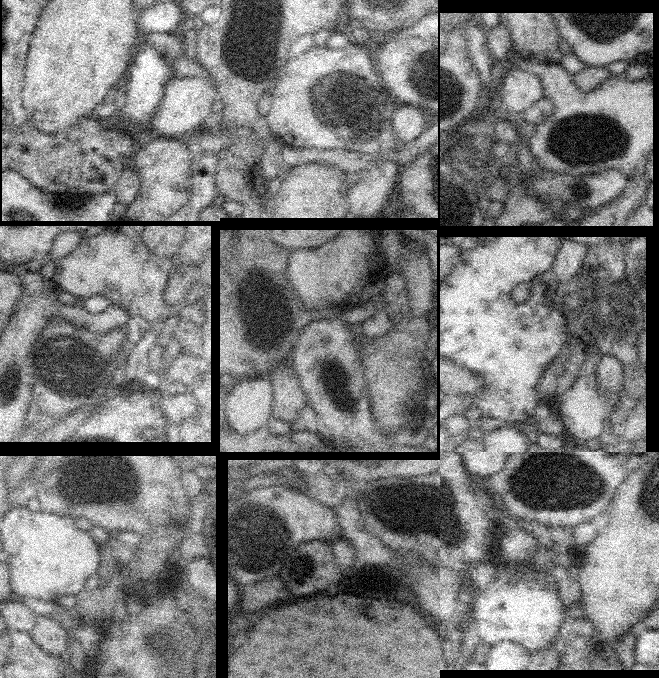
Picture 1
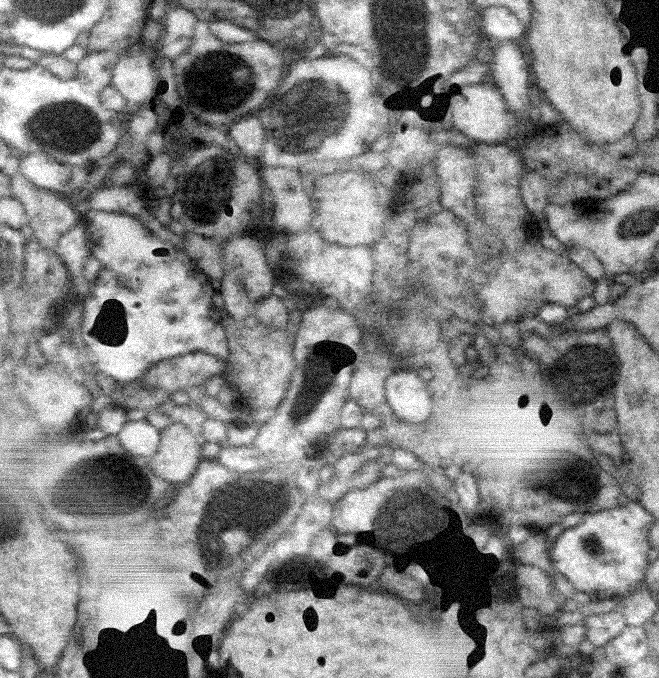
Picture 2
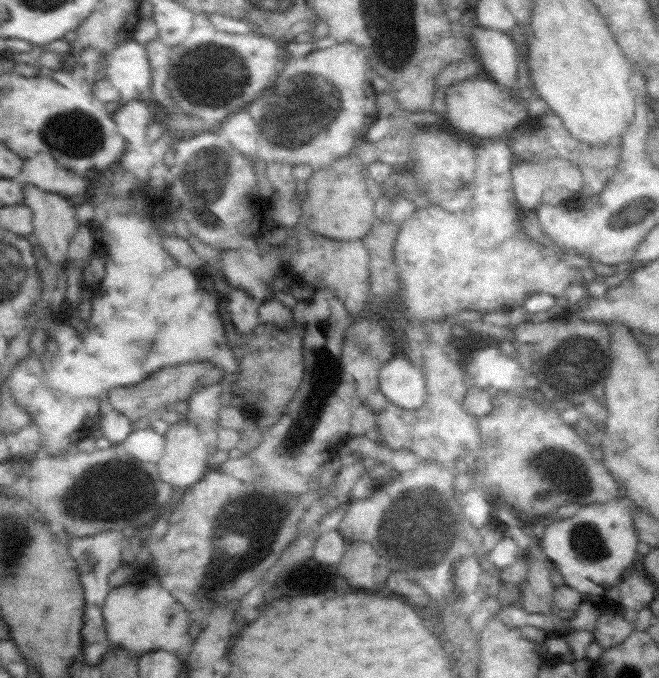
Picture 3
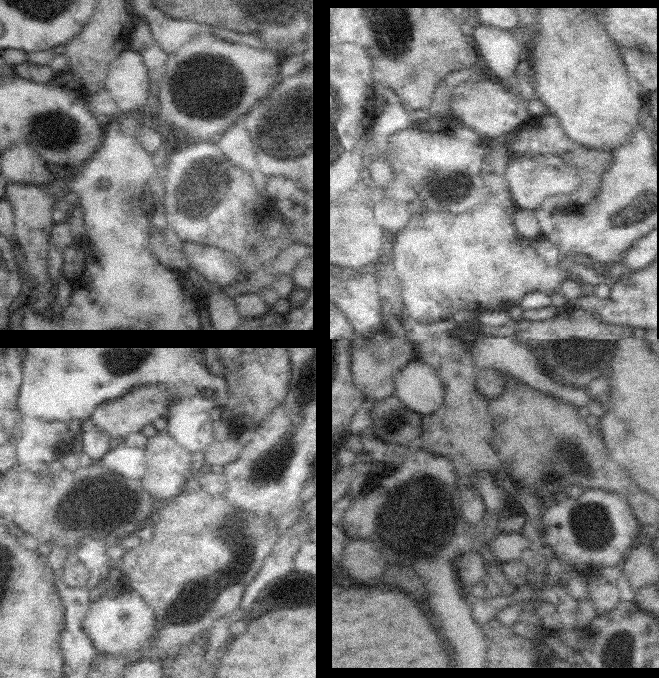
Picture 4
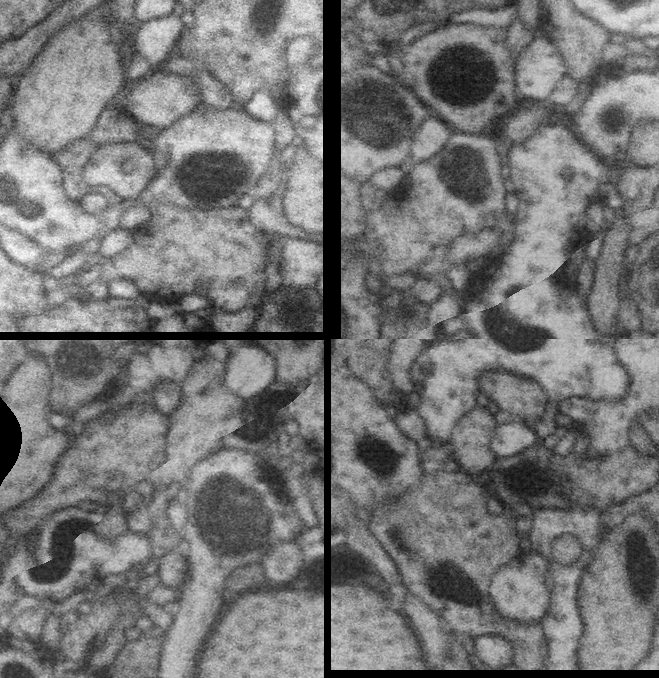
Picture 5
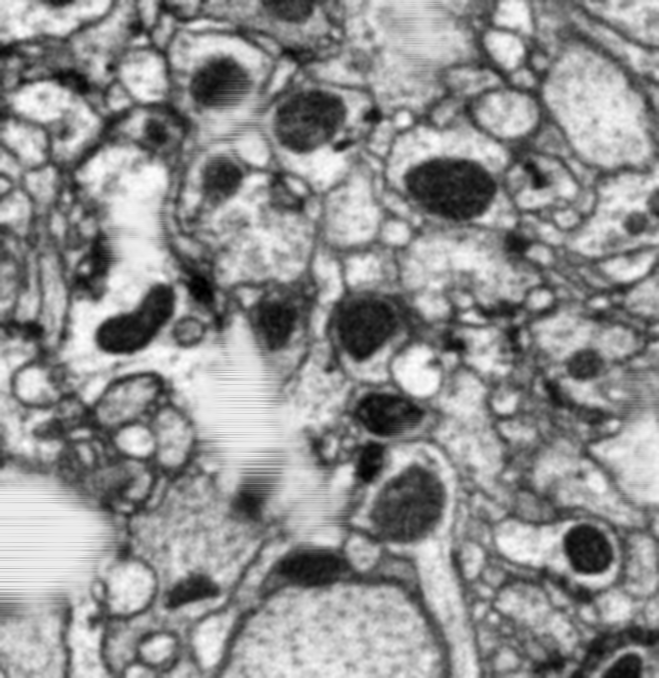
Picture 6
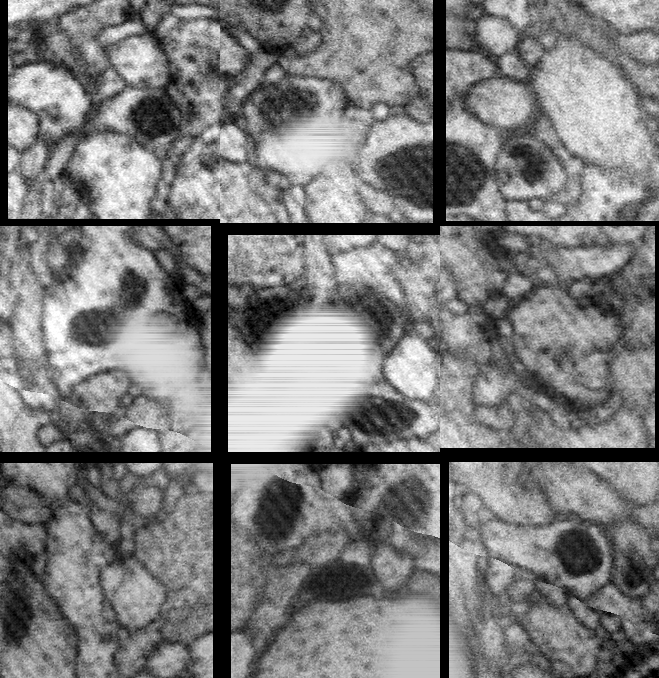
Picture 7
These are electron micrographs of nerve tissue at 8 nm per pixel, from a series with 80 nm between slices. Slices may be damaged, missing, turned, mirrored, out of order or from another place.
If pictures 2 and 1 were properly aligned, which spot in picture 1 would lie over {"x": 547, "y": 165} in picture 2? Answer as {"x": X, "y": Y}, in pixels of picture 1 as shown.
{"x": 112, "y": 160}

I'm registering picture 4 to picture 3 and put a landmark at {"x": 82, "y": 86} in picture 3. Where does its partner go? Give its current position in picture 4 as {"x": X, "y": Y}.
{"x": 78, "y": 97}

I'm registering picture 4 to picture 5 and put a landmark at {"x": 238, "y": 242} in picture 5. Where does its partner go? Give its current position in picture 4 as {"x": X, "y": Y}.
{"x": 418, "y": 250}

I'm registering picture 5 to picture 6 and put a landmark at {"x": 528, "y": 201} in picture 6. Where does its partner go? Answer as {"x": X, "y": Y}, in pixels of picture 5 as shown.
{"x": 135, "y": 187}

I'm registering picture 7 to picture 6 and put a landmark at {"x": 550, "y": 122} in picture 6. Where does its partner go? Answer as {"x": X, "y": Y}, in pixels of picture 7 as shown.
{"x": 540, "y": 110}

